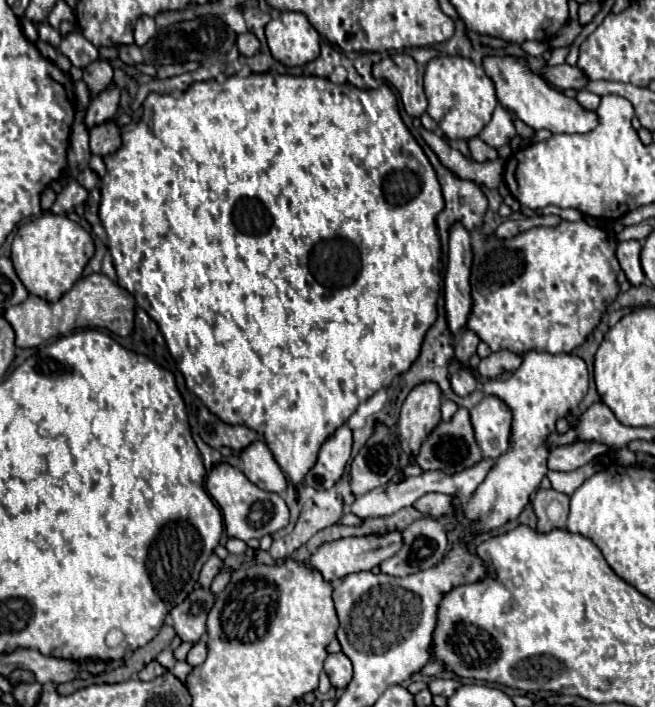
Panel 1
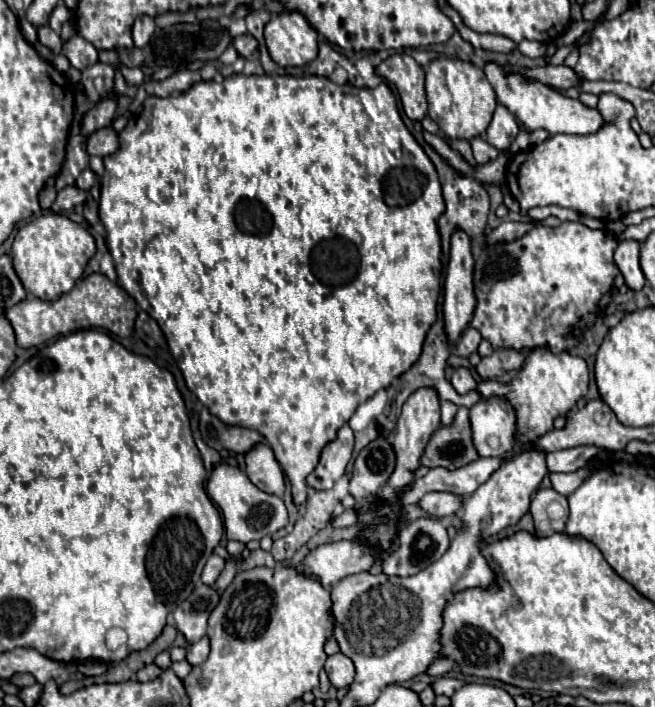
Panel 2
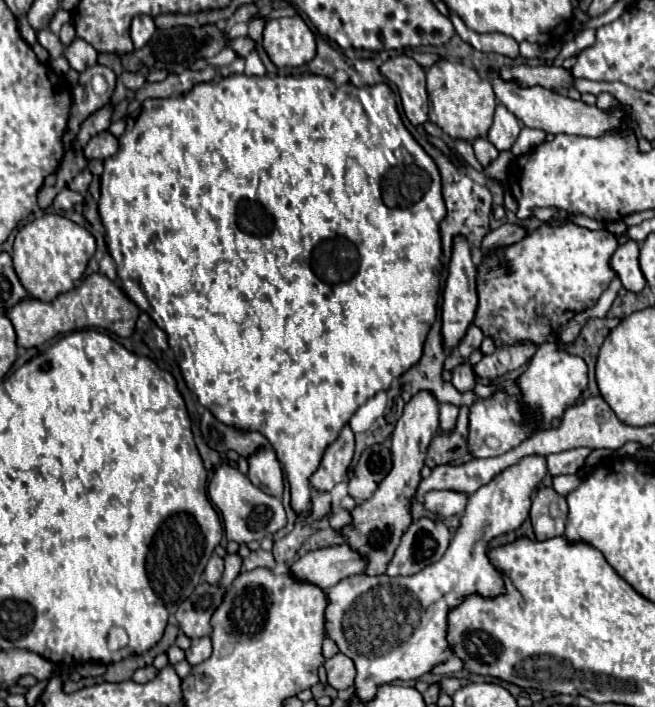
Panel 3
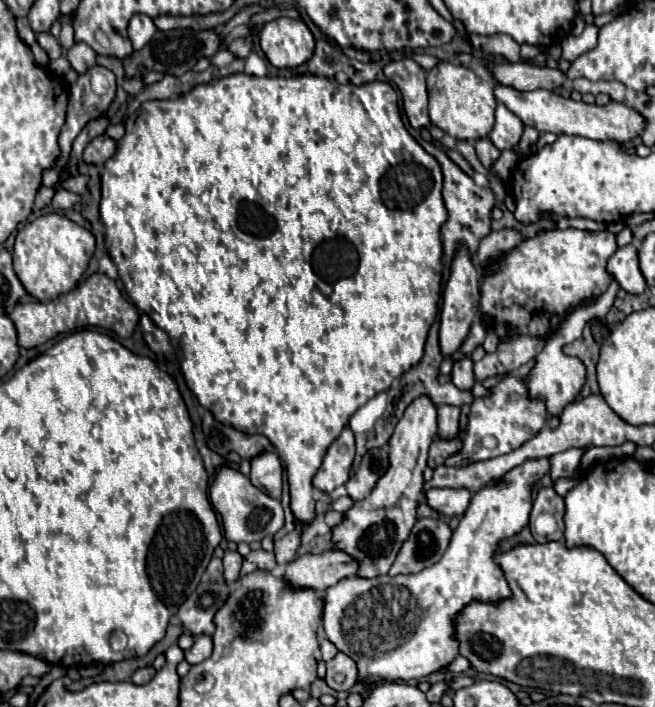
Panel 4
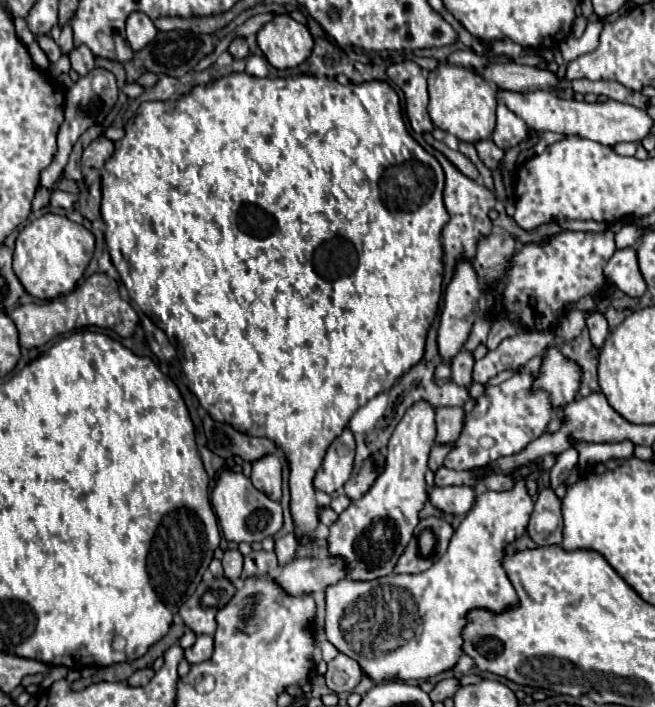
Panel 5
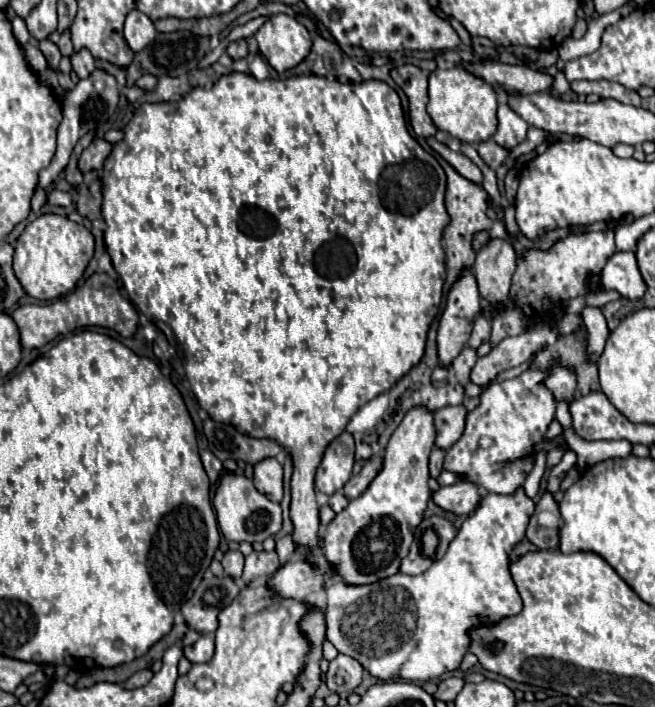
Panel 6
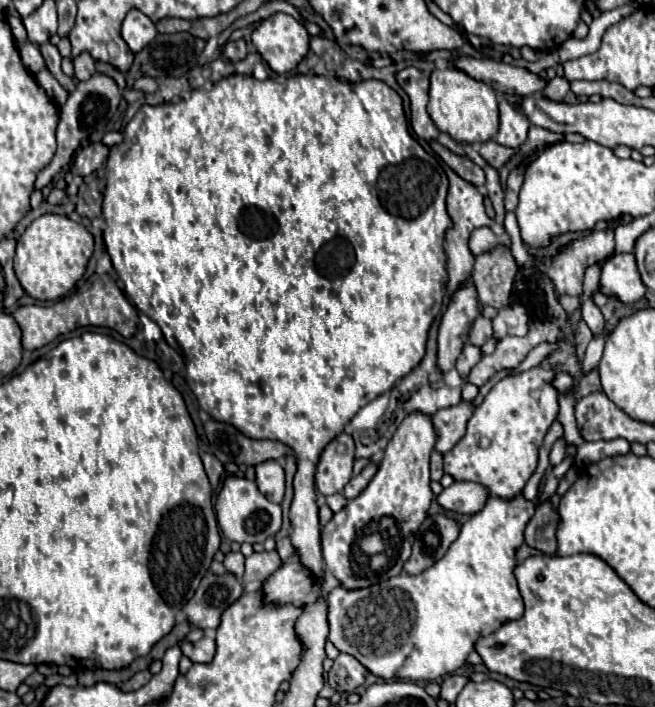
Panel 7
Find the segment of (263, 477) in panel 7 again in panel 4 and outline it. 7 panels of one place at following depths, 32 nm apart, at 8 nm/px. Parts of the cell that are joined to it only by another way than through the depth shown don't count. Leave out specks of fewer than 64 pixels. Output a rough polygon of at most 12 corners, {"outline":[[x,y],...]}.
{"outline":[[276,452],[250,460],[250,480],[272,498],[282,494]]}

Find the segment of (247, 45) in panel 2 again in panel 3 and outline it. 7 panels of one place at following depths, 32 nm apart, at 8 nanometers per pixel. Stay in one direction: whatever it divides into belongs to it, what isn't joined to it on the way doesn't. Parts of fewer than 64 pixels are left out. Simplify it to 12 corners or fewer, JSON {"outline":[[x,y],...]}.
{"outline":[[248,36],[234,38],[232,48],[238,56],[246,58],[256,42]]}

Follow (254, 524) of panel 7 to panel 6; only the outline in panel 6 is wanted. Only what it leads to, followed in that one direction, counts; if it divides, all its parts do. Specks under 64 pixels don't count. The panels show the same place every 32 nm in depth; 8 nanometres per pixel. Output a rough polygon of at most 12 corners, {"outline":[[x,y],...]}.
{"outline":[[224,472],[214,492],[226,540],[264,542],[282,528],[280,504],[250,478]]}

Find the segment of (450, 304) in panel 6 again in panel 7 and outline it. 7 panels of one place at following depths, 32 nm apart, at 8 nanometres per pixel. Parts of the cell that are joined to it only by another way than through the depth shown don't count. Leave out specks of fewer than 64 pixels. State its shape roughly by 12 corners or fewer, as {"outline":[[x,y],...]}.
{"outline":[[466,280],[450,298],[438,328],[438,368],[452,370],[472,320],[476,286]]}

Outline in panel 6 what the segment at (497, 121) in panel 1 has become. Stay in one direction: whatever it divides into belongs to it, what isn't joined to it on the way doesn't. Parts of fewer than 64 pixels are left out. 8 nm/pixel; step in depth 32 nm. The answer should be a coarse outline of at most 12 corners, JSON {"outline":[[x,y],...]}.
{"outline":[[498,104],[494,142],[502,148],[518,146],[528,132],[526,120]]}

